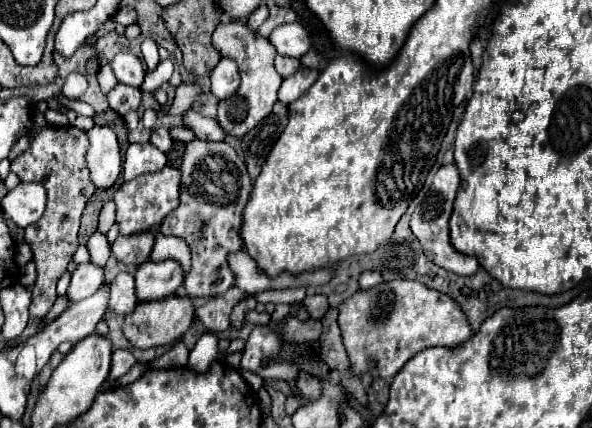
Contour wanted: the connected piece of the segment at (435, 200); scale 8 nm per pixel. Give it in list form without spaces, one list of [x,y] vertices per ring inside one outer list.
[[[455,164],[451,166],[441,166],[439,172],[435,174],[435,180],[433,180],[433,186],[429,190],[429,194],[425,196],[425,200],[415,208],[413,212],[413,218],[411,218],[411,230],[413,234],[417,236],[425,256],[453,272],[453,274],[459,274],[459,276],[469,276],[469,274],[475,274],[479,264],[477,264],[477,258],[473,256],[465,256],[461,252],[457,252],[453,246],[451,246],[451,240],[449,240],[449,218],[451,218],[451,210],[453,210],[453,200],[455,200],[455,194],[457,194],[457,188],[459,188],[461,180],[459,180],[459,172],[455,168]]]

